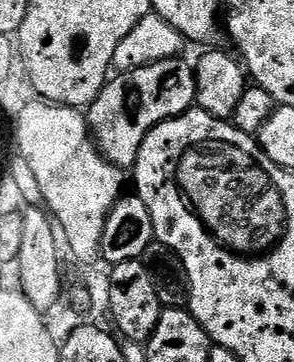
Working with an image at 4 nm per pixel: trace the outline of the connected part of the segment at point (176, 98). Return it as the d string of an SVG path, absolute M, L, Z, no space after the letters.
M184 57L158 61L133 71L121 71L109 78L96 100L87 108L88 129L96 150L105 159L121 169L132 169L136 165L138 149L142 149L142 141L146 141L146 133L162 121L193 110L195 102L195 66L187 63Z

